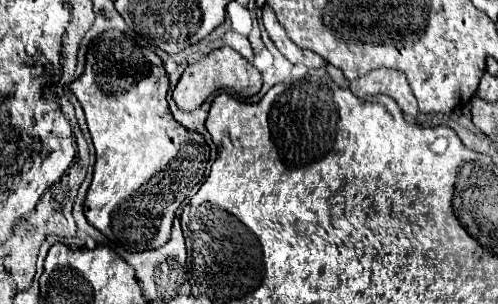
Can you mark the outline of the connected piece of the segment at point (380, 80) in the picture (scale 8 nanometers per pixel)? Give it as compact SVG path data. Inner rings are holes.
M373 69L371 73L351 81L349 89L353 95L357 95L361 99L369 97L369 95L377 95L377 93L389 95L401 107L405 117L413 119L417 115L417 101L415 101L415 95L413 95L411 85L403 71Z

